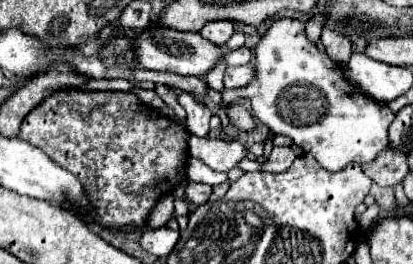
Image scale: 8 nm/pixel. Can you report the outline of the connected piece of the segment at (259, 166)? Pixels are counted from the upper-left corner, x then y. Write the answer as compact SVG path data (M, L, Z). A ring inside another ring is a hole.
M274 147L270 157L264 163L258 161L248 161L246 163L246 171L272 171L272 173L284 173L296 159L296 153L292 151L292 147Z

